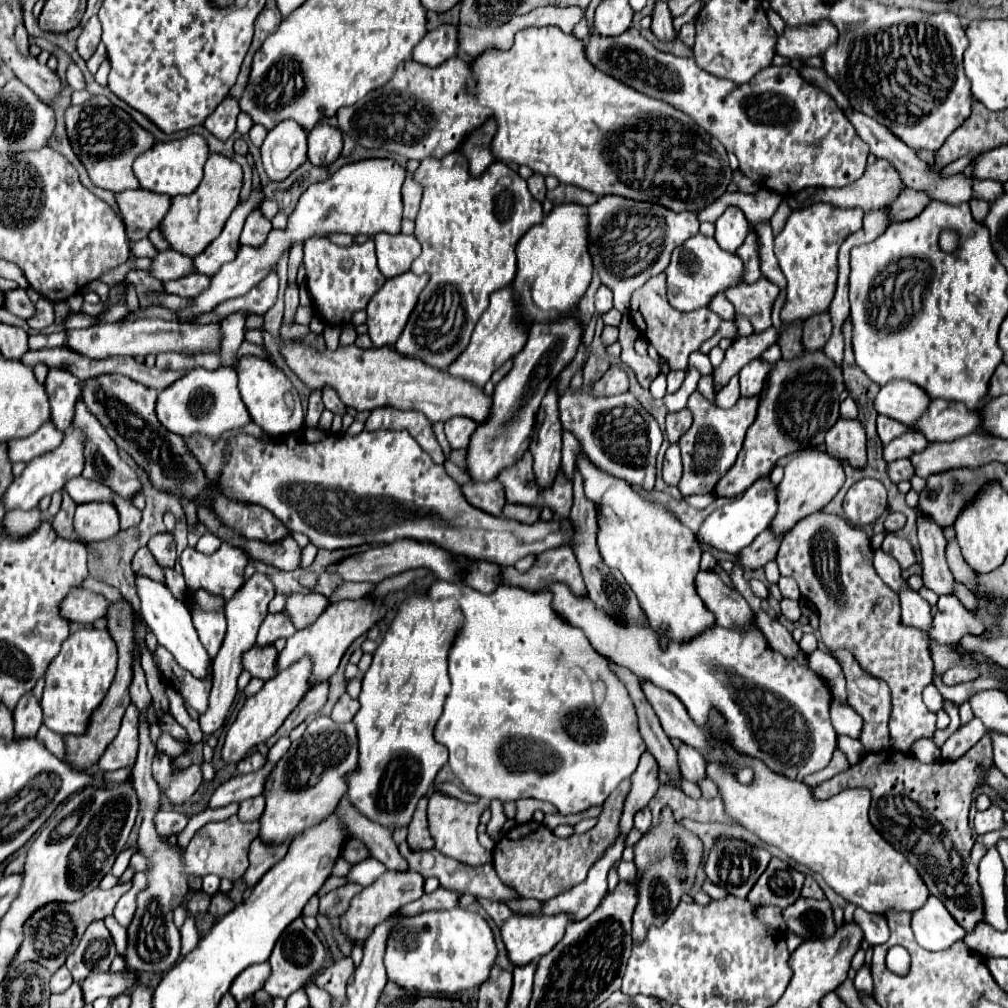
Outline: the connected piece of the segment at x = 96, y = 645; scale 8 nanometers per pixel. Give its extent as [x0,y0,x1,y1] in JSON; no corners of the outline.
[40,627,118,735]

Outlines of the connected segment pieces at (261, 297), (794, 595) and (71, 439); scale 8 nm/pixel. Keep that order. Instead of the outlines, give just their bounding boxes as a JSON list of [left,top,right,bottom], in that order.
[[212,273,279,319],[778,577,800,599],[2,429,84,511]]

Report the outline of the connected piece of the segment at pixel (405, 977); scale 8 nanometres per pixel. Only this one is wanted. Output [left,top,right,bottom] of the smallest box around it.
[386,907,498,995]

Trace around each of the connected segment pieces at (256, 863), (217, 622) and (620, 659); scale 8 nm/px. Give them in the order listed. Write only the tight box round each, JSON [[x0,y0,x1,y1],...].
[[242,839,290,887],[190,603,226,657],[550,583,837,781]]

